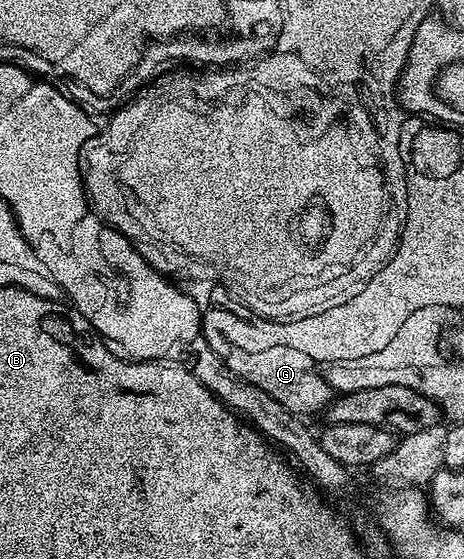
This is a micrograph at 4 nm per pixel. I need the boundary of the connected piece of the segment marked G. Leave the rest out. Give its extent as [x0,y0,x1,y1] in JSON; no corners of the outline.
[223,346,335,418]

